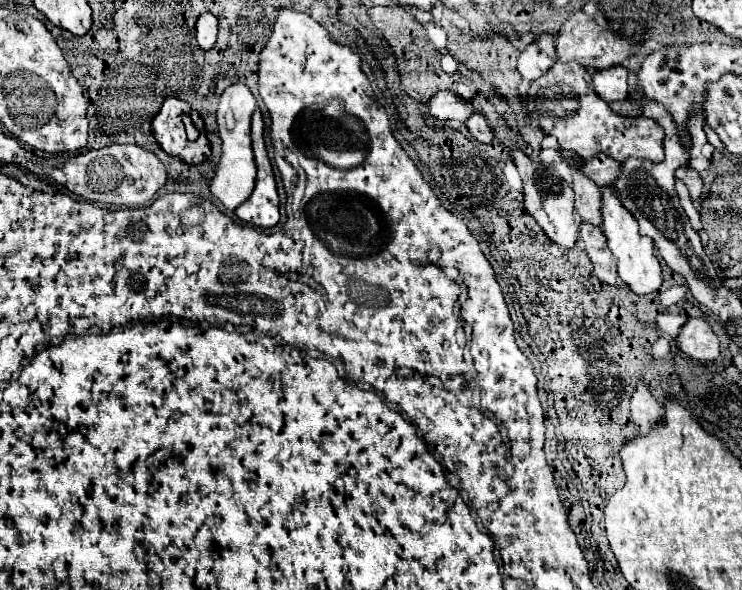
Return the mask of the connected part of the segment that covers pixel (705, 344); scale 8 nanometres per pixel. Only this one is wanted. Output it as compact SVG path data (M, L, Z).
M689 318L675 338L675 346L693 360L713 362L721 358L719 340L703 318Z

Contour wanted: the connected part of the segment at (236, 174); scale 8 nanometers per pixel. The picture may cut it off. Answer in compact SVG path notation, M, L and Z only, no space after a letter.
M231 84L229 90L223 92L217 106L217 126L223 142L223 156L219 160L215 176L209 182L209 190L227 210L235 210L239 204L243 204L251 196L255 186L255 158L249 136L251 114L255 108L257 108L257 100L251 94L251 90L243 84Z

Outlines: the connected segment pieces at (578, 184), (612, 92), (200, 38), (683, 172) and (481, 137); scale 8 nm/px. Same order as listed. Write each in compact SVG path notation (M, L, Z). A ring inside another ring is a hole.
M571 166L571 170L573 170L575 210L585 222L589 222L601 230L601 188L593 186L593 182L589 182L589 178L581 178L581 174L577 174L575 166Z
M611 66L611 68L597 70L593 74L595 92L605 102L623 100L625 94L627 94L627 76L629 76L629 72L623 66Z
M203 12L197 18L195 34L197 34L197 44L203 50L211 50L213 44L215 44L215 40L217 40L217 18L211 12Z
M681 166L681 168L675 172L675 178L681 180L681 182L687 186L691 200L697 200L697 198L701 196L701 192L703 192L703 182L701 182L699 174L697 174L693 168Z
M477 110L477 114L471 114L471 116L469 116L469 120L465 122L465 126L467 126L467 130L471 132L471 136L473 136L475 140L479 140L479 142L483 142L483 144L491 144L493 132L491 132L485 116L483 116L479 110Z

